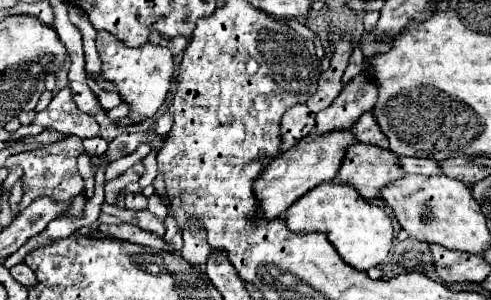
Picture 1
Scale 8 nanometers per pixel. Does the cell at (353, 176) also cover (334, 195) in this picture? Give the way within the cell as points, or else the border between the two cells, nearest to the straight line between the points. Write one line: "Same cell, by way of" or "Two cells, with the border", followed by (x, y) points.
Two cells, with the border (332, 181), (334, 184), (347, 184), (348, 186), (355, 188), (358, 191), (358, 194), (360, 194), (360, 196), (364, 198), (364, 200), (369, 201)

